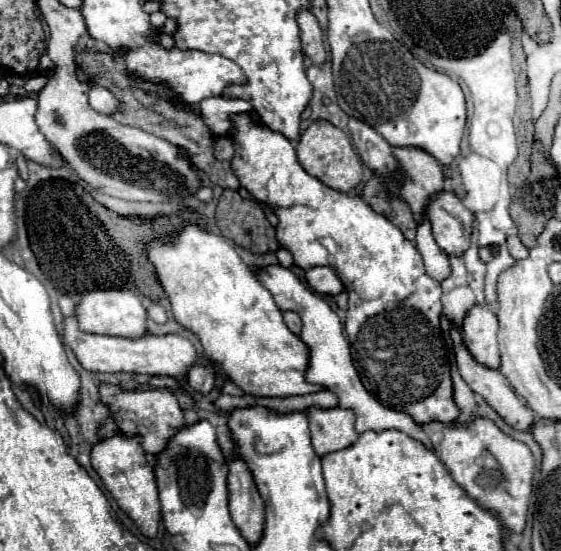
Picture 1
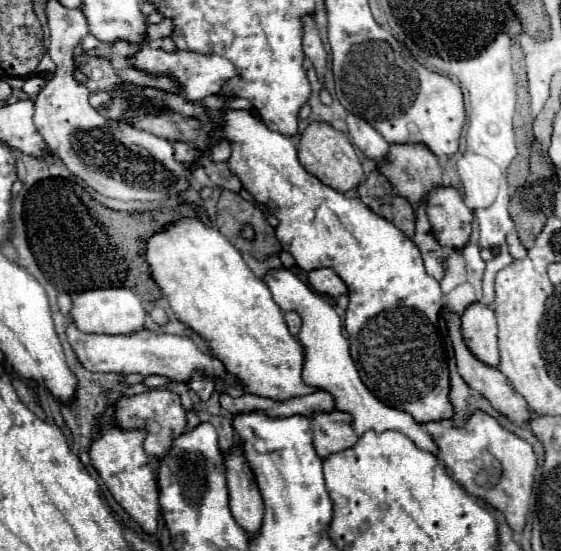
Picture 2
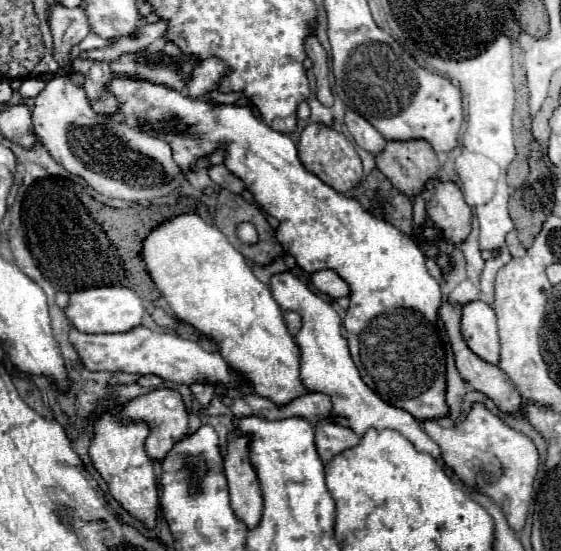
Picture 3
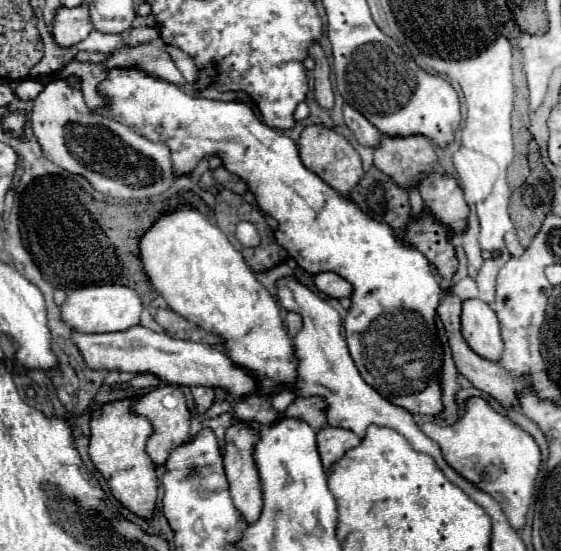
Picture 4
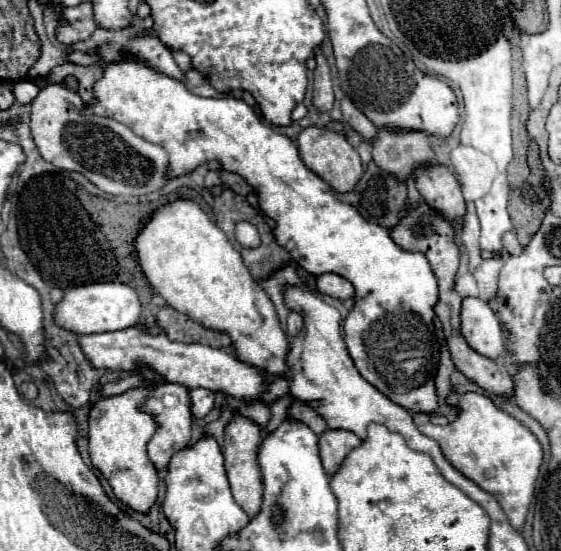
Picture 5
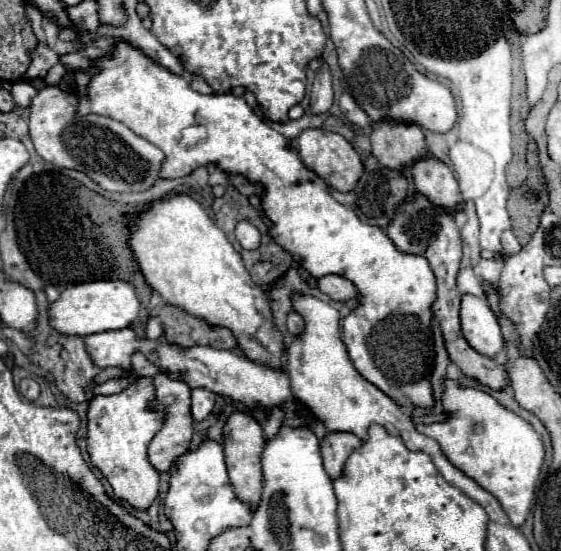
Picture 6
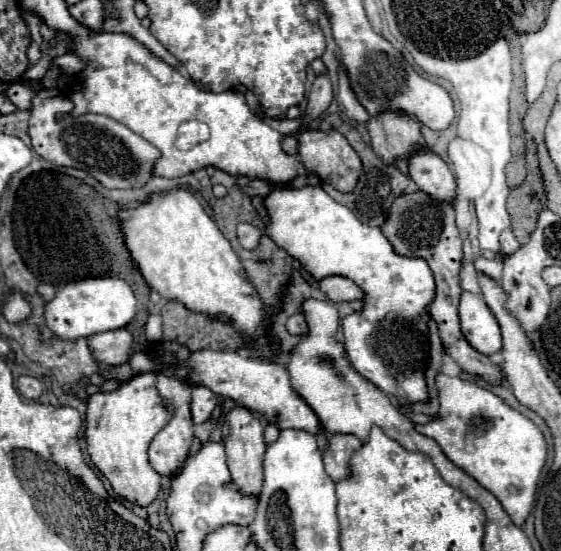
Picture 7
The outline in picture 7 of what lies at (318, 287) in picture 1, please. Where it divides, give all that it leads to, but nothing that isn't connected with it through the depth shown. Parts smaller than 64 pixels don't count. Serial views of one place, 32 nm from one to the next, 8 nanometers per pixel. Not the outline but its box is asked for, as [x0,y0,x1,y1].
[320,276,364,302]

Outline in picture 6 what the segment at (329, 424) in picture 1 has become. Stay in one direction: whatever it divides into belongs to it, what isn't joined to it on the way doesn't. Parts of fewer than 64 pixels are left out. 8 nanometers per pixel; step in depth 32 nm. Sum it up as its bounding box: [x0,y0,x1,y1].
[320,432,362,478]

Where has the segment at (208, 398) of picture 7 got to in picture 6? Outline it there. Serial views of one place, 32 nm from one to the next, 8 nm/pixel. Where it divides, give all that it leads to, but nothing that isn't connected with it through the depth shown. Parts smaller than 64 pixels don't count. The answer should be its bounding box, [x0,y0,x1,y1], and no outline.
[192,388,216,422]

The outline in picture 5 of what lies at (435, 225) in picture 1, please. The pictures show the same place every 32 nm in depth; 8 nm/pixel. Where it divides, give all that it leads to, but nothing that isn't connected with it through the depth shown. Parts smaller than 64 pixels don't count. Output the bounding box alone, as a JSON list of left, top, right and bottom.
[416,168,466,224]

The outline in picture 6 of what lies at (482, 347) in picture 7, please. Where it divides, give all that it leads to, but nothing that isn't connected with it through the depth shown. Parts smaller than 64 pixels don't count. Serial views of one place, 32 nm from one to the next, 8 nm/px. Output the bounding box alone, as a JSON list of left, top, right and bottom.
[460,294,504,358]

